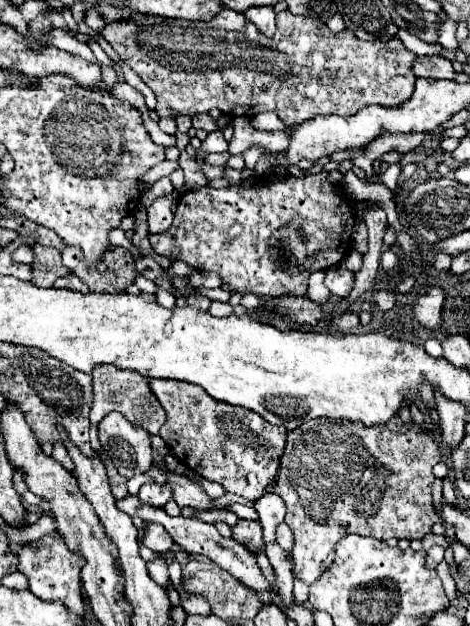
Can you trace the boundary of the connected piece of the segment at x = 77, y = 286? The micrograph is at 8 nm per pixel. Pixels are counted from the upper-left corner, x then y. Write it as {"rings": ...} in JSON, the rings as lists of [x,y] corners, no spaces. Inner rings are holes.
{"rings":[[[68,273],[68,275],[60,277],[60,279],[56,279],[56,281],[54,281],[54,287],[72,289],[72,291],[80,291],[80,293],[86,293],[86,291],[88,291],[86,283],[84,283],[78,275],[74,275],[74,273]]]}

